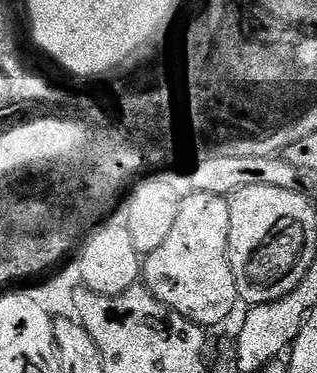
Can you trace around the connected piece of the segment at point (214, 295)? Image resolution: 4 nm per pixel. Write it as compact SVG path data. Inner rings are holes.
M188 191L180 199L177 210L177 222L169 238L157 246L157 250L146 253L141 264L141 283L149 289L153 298L157 298L172 312L181 314L195 324L202 324L204 329L211 330L214 324L227 320L240 303L237 282L233 282L233 270L229 266L229 199L217 194L201 194Z

